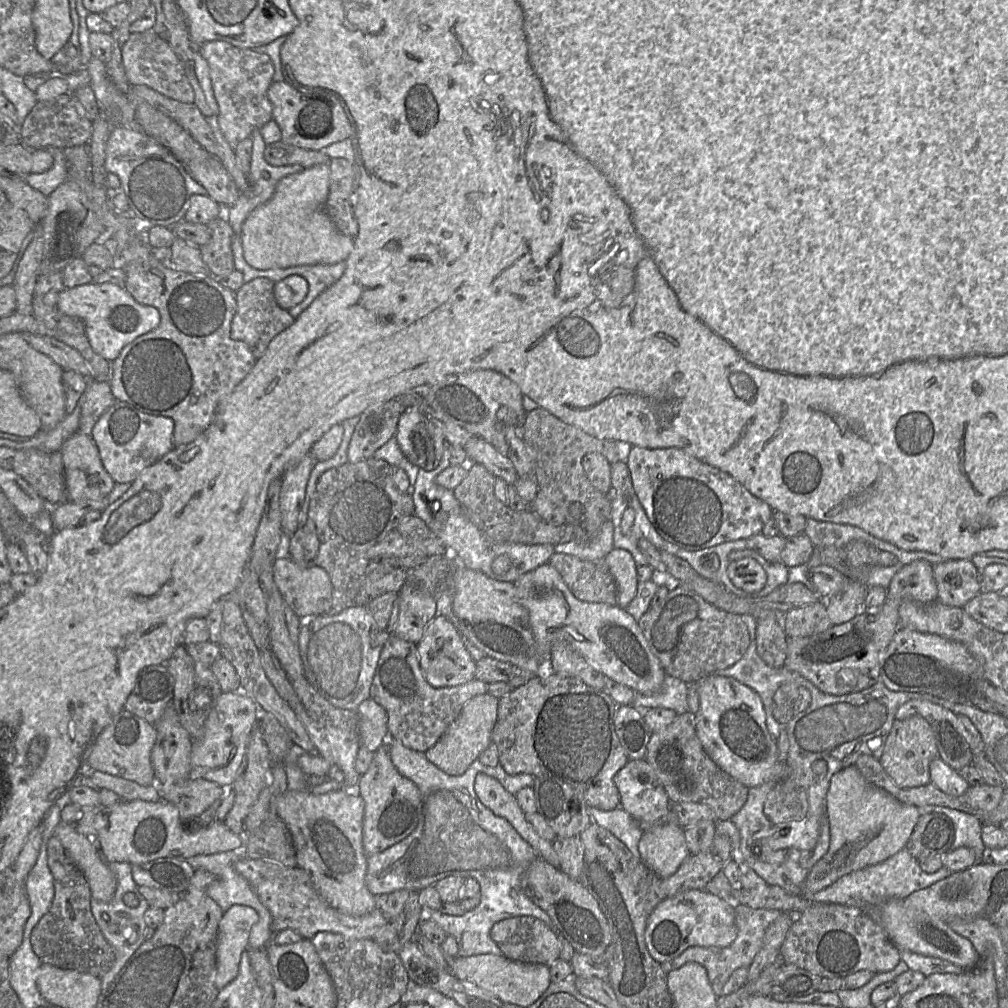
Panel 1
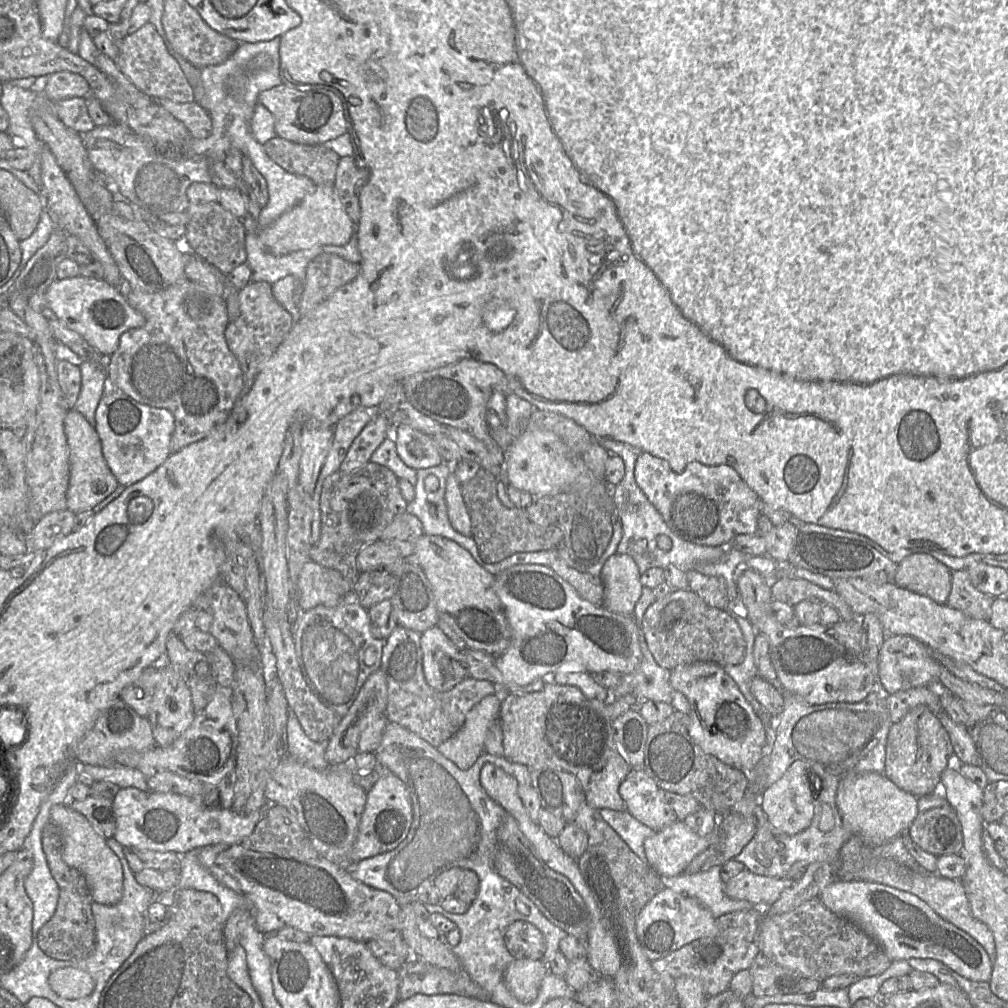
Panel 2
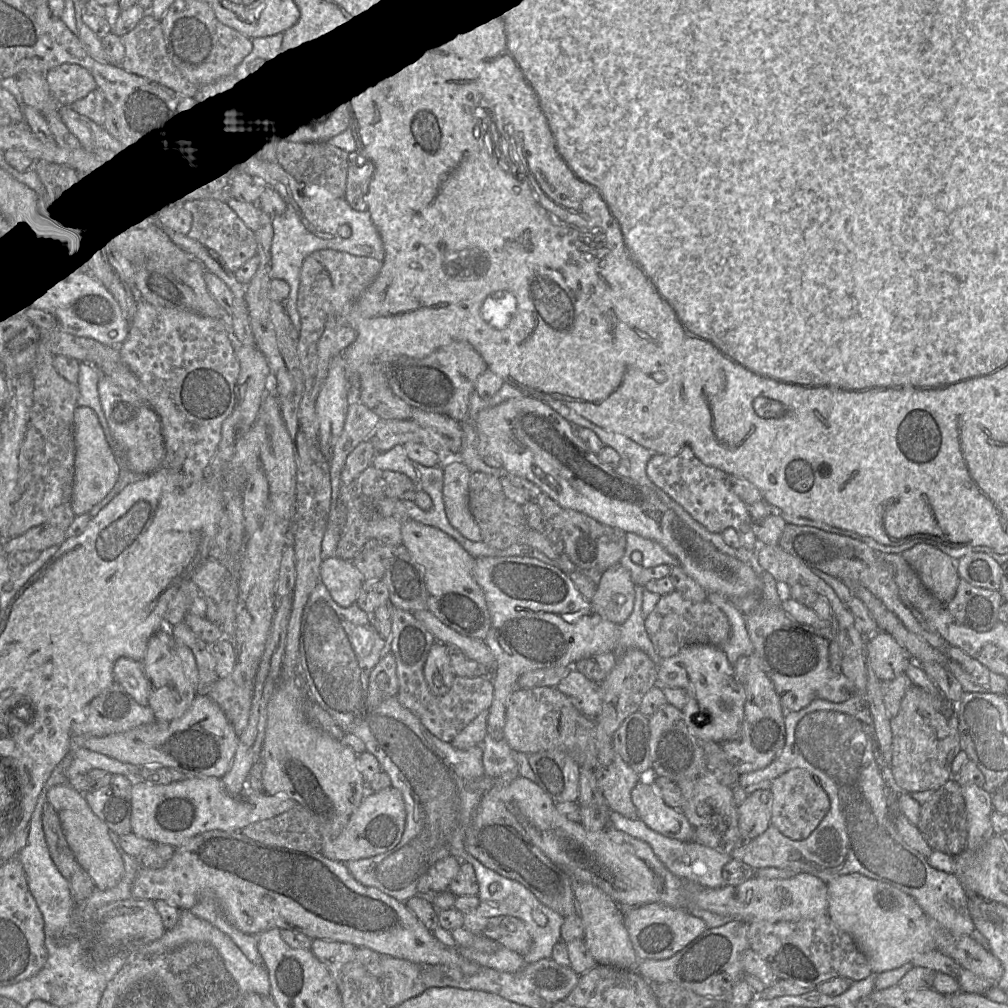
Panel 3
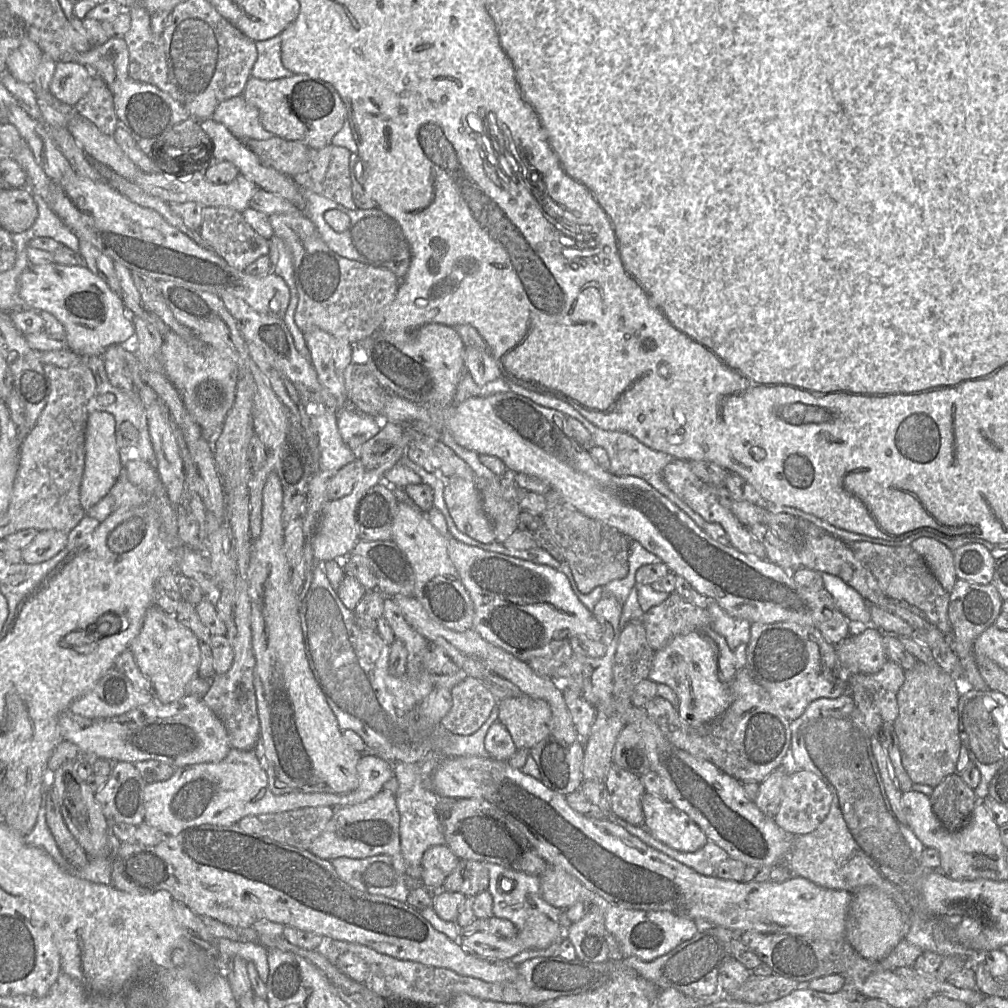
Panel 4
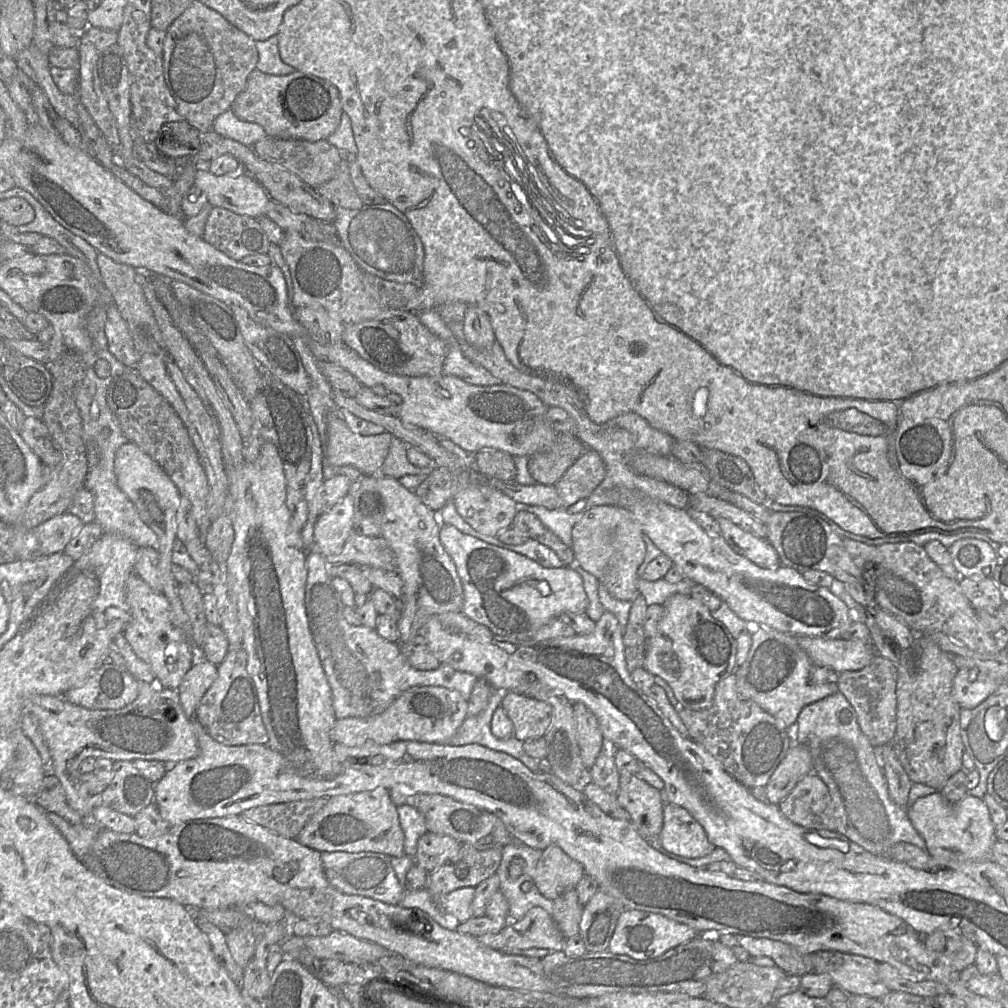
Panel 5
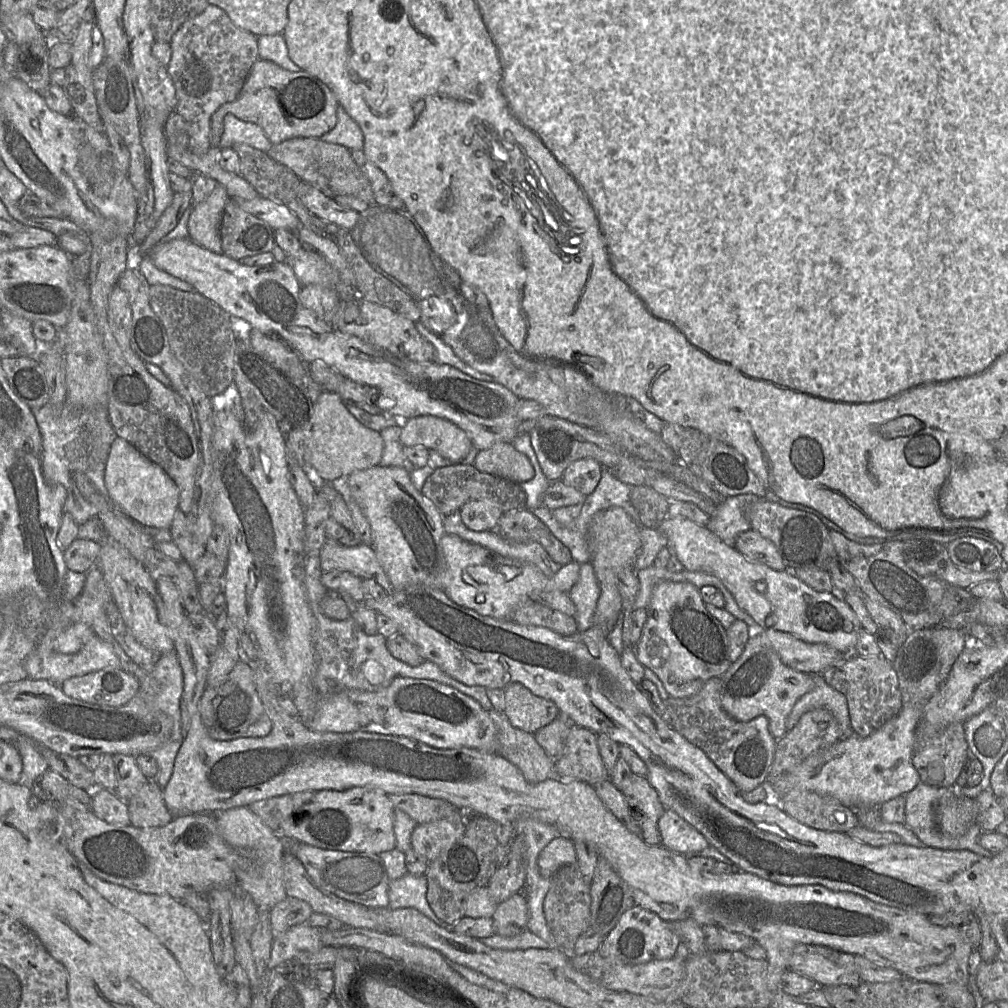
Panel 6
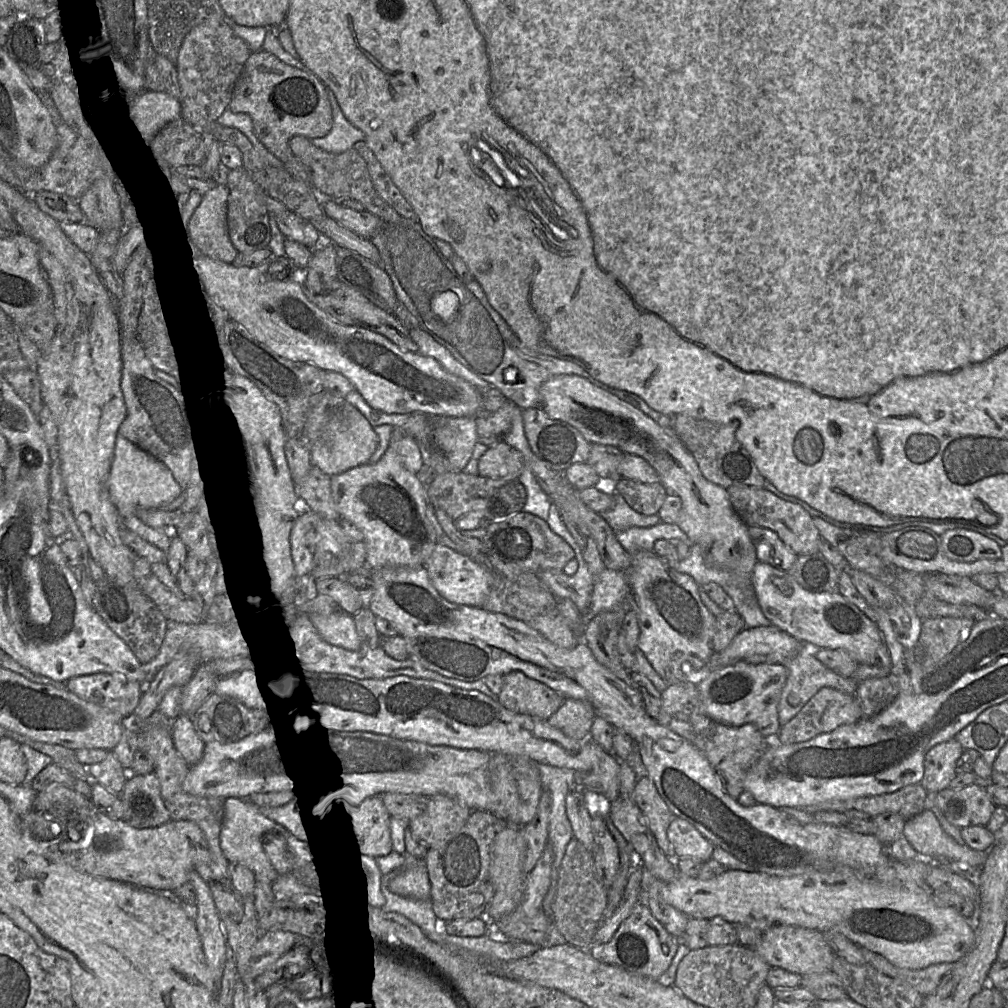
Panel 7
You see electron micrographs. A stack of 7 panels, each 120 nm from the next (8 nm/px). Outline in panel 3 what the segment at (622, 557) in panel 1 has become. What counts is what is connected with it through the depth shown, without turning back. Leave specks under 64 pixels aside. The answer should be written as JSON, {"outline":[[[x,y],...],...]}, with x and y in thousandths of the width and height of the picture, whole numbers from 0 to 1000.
{"outline":[[[613,560],[595,571],[586,595],[587,603],[598,613],[616,621],[628,605],[631,581],[625,567]]]}

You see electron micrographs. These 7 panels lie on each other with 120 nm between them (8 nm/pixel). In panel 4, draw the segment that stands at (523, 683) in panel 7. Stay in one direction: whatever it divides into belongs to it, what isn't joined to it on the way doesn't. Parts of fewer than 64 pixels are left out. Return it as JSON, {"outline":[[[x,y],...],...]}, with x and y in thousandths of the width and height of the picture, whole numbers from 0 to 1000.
{"outline":[[[506,691],[495,696],[494,714],[503,722],[513,743],[527,743],[546,726],[545,698],[526,691]]]}

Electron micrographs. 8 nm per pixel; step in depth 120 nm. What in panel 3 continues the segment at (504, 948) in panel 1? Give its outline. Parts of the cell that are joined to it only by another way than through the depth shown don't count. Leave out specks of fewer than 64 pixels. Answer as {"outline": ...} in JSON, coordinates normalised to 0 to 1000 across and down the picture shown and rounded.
{"outline":[[[508,909],[485,911],[479,928],[517,948],[523,946],[528,937],[528,930],[520,915]]]}

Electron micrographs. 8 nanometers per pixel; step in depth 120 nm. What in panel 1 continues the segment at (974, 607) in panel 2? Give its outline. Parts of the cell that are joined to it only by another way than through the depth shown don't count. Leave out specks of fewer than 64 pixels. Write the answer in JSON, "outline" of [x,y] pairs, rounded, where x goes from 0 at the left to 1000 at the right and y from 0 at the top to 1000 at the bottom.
{"outline":[[[941,555],[926,561],[930,596],[954,602],[973,587],[972,566],[962,555]]]}

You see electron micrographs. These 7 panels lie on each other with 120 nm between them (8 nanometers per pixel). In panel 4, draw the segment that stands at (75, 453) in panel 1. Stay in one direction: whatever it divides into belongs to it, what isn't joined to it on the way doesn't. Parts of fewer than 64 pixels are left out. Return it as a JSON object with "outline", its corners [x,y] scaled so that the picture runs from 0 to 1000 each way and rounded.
{"outline":[[[104,408],[87,410],[83,438],[83,467],[79,480],[79,500],[85,507],[104,493],[115,478],[121,460],[115,443],[114,417]]]}

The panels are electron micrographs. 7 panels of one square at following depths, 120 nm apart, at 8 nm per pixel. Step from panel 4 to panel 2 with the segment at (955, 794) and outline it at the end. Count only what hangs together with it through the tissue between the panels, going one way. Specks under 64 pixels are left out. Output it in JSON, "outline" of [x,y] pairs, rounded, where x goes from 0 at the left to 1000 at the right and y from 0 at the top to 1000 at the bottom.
{"outline":[[[942,798],[912,806],[900,827],[917,844],[929,850],[952,848],[955,841],[954,818]]]}

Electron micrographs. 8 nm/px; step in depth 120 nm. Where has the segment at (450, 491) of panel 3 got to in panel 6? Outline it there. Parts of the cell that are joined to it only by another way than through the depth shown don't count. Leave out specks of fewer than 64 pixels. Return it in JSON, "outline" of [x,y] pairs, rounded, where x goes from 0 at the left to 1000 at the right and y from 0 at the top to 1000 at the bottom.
{"outline":[[[489,495],[465,497],[454,509],[464,525],[475,528],[490,527],[500,510],[497,501]]]}

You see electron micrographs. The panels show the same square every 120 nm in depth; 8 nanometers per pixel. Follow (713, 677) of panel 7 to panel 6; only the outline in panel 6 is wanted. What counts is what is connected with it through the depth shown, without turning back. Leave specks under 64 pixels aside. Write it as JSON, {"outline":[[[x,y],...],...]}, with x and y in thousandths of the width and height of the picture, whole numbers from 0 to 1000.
{"outline":[[[753,629],[743,633],[735,651],[715,671],[715,698],[718,705],[734,716],[742,716],[752,710],[759,710],[763,715],[763,725],[769,733],[779,729],[780,714],[791,694],[808,682],[807,670],[791,666],[779,660],[766,643],[760,631]]]}

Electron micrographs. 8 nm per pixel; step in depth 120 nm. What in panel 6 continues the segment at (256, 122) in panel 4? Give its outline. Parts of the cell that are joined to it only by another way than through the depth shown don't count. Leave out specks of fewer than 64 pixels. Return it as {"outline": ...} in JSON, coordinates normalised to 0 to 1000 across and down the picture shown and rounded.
{"outline":[[[224,112],[221,118],[221,131],[217,139],[217,146],[230,147],[236,142],[245,143],[264,153],[270,145],[257,124],[240,120],[229,112]]]}

